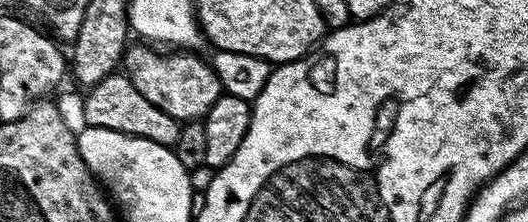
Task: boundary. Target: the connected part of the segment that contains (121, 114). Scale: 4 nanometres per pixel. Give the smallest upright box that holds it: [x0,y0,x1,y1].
[82,73,180,148]

